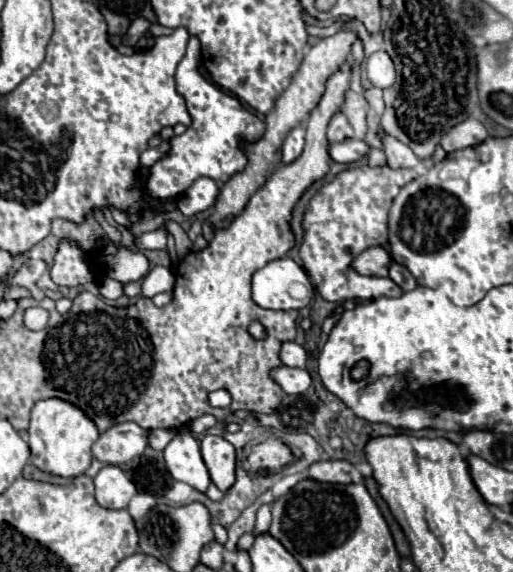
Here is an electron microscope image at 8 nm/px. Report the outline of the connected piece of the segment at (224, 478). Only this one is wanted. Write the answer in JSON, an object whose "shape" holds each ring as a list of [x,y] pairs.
{"shape":[[[205,435],[201,441],[201,455],[211,481],[219,487],[219,491],[229,491],[235,483],[235,447],[223,437]]]}

